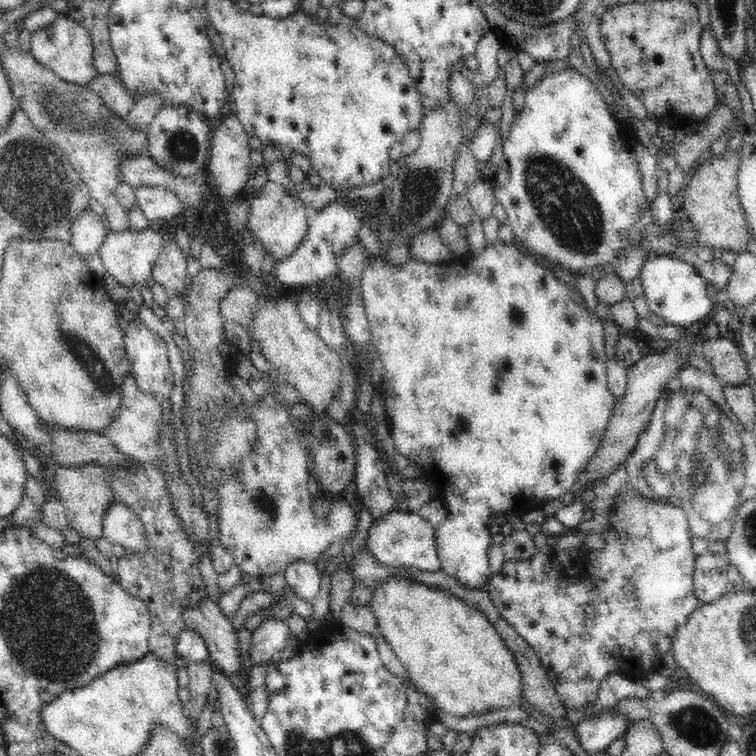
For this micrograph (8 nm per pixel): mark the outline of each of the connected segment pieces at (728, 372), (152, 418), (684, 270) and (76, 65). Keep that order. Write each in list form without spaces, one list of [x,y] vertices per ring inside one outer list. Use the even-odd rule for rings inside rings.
[[[706,338],[701,351],[713,367],[713,374],[724,385],[742,385],[750,382],[749,370],[740,345],[730,338]]]
[[[130,374],[121,386],[122,406],[118,410],[115,421],[105,430],[105,437],[117,446],[118,452],[127,454],[140,463],[154,465],[160,473],[165,473],[167,456],[161,447],[161,434],[164,422],[164,399],[160,393],[146,393],[136,382],[136,377]]]
[[[669,254],[654,255],[654,258],[650,258],[650,262],[644,263],[639,278],[644,285],[644,296],[648,301],[649,309],[662,317],[666,324],[688,328],[698,322],[704,323],[712,315],[716,302],[706,296],[707,281],[698,274],[698,270],[692,264],[674,259]]]
[[[61,13],[46,28],[31,34],[30,51],[42,66],[51,69],[60,80],[74,84],[87,85],[99,74],[94,67],[94,43],[90,33],[80,23]]]

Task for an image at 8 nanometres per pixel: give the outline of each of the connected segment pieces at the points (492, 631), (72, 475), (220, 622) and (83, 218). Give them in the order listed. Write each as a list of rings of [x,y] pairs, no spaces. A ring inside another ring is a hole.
[[[392,579],[378,585],[367,604],[378,619],[379,634],[395,650],[407,676],[433,698],[436,708],[452,716],[466,718],[501,708],[514,708],[525,700],[521,669],[514,653],[487,616],[462,599],[444,589],[434,589],[406,579]]]
[[[96,463],[55,470],[55,498],[66,507],[71,528],[88,539],[98,540],[103,537],[106,511],[117,501],[117,494],[114,494],[109,478],[108,469]]]
[[[204,599],[198,606],[189,608],[183,614],[183,617],[187,628],[197,630],[202,638],[205,638],[211,664],[214,664],[229,677],[244,672],[244,660],[242,660],[242,654],[240,654],[240,650],[242,650],[240,646],[242,645],[238,641],[232,620],[224,616],[222,610],[218,607],[218,602],[212,599]]]
[[[86,209],[71,226],[69,242],[78,253],[89,257],[99,254],[107,234],[101,216]]]

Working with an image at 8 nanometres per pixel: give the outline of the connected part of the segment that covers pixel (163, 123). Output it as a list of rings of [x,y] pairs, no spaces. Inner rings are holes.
[[[166,104],[149,124],[149,155],[164,168],[190,176],[206,167],[214,120],[209,120],[196,108],[187,104]]]

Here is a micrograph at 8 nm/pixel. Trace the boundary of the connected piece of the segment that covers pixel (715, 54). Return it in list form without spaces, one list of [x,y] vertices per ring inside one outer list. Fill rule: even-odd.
[[[711,24],[703,27],[700,36],[700,55],[705,62],[705,66],[710,70],[724,71],[734,80],[738,79],[738,65],[730,56],[722,54],[718,39],[712,32]]]

